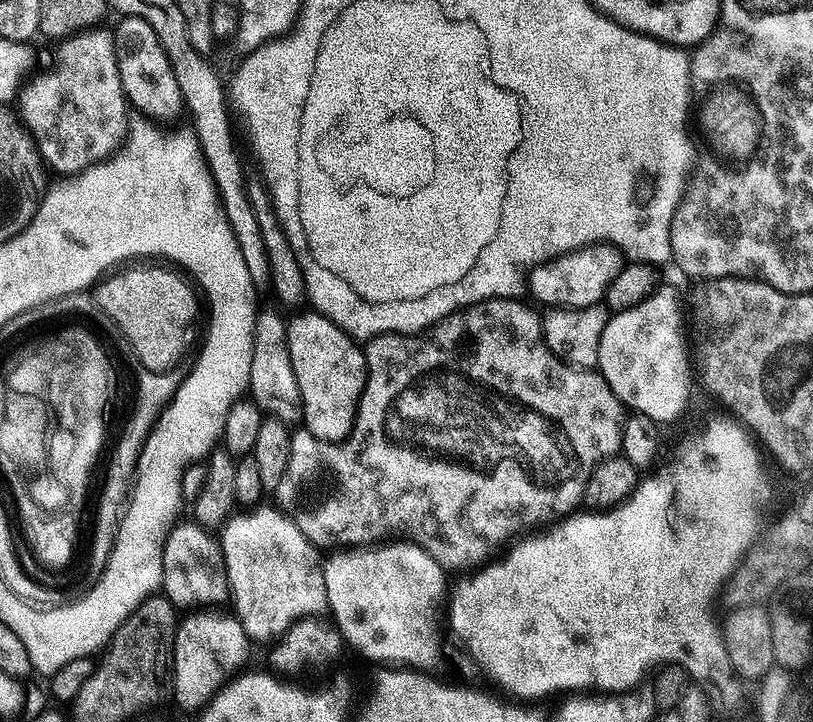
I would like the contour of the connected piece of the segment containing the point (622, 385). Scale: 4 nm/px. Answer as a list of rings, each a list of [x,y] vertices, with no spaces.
[[[661,283],[634,306],[621,312],[612,312],[598,342],[598,371],[610,390],[614,390],[625,409],[646,414],[646,418],[657,422],[664,421],[666,417],[674,420],[683,412],[688,395],[692,392],[692,380],[694,384],[690,361],[679,349],[677,313],[681,305],[681,297],[680,300],[676,297],[675,290],[670,285]]]

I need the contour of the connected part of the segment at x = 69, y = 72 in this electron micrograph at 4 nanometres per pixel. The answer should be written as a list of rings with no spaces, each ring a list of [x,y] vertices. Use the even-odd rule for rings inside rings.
[[[104,26],[89,28],[87,32],[80,32],[76,36],[59,41],[55,48],[52,65],[41,72],[33,71],[21,87],[18,93],[18,115],[21,124],[32,136],[36,149],[40,151],[40,157],[51,171],[53,168],[56,172],[79,174],[85,168],[107,161],[117,151],[115,148],[120,143],[125,143],[130,132],[130,105],[120,77],[116,37],[111,31],[108,33]]]

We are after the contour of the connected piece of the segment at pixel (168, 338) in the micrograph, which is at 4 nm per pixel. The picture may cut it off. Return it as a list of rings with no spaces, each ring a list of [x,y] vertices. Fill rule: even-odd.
[[[144,264],[132,274],[127,273],[119,278],[109,275],[95,289],[100,293],[102,304],[110,312],[108,320],[118,326],[120,334],[128,334],[132,338],[142,360],[152,368],[168,366],[178,356],[184,344],[184,328],[190,317],[198,313],[197,293],[188,286],[189,281],[183,275],[178,276],[175,269],[158,266]]]

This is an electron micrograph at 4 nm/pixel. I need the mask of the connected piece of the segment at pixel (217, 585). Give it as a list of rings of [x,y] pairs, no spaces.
[[[195,519],[177,522],[168,529],[162,550],[163,595],[180,610],[194,610],[199,606],[220,606],[229,599],[228,575],[220,541],[209,529]]]

